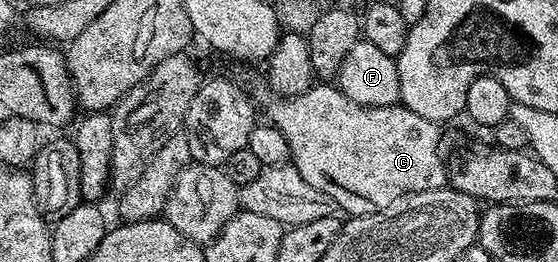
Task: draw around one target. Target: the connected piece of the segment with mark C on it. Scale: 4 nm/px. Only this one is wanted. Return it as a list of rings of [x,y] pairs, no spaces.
[[[330,82],[315,83],[304,94],[271,99],[266,112],[269,123],[273,124],[284,138],[288,138],[290,160],[294,168],[300,170],[300,178],[316,190],[328,194],[339,209],[350,216],[363,216],[378,212],[388,202],[396,202],[404,194],[436,190],[447,187],[448,164],[444,152],[438,149],[438,128],[435,121],[420,118],[412,110],[398,104],[392,106],[360,106],[352,102],[344,93]]]

